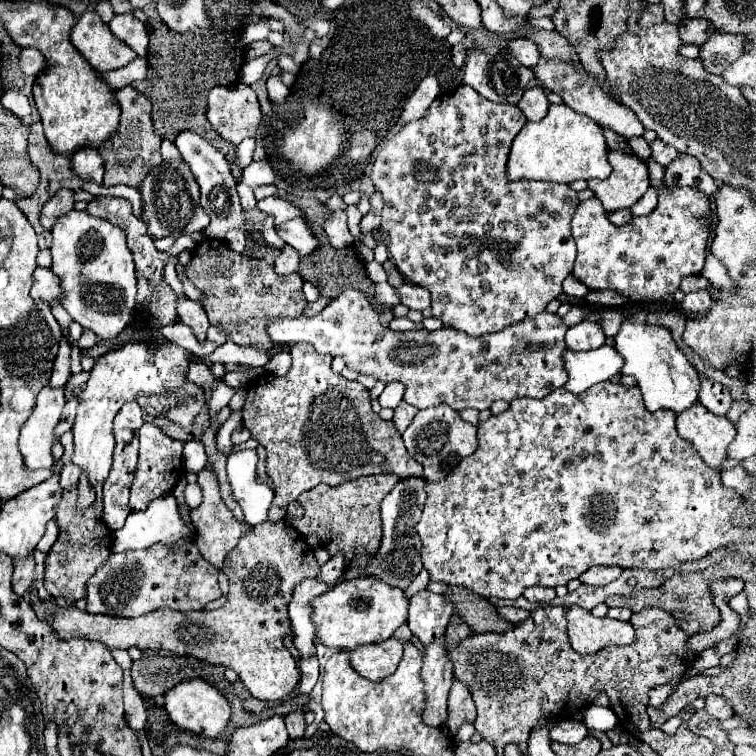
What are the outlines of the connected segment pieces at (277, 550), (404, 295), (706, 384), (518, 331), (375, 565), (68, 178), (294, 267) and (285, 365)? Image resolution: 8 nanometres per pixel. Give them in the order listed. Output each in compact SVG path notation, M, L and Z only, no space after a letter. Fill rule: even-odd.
M264 522L254 526L250 534L244 534L236 548L226 556L222 572L230 580L230 592L226 598L226 604L218 610L198 610L198 612L176 612L176 610L154 610L146 616L140 618L112 618L112 616L102 616L102 614L88 614L82 612L74 606L62 608L54 598L40 600L34 604L36 616L48 624L48 616L52 616L50 628L54 630L56 638L60 640L70 640L70 638L88 638L102 642L106 648L122 648L128 650L130 646L136 646L140 650L170 650L176 654L186 654L194 656L198 660L206 660L210 664L222 664L226 668L234 668L244 686L250 690L250 694L258 700L268 700L268 702L280 702L288 696L294 694L298 682L300 682L300 668L290 650L284 646L282 638L286 632L290 632L290 622L288 622L288 602L292 600L292 592L298 582L306 578L316 578L320 572L318 562L314 560L314 550L306 544L304 536L296 532L292 526L284 522Z
M404 282L398 288L398 292L400 292L400 298L402 298L402 304L408 306L410 310L426 310L426 308L430 308L432 298L430 298L430 292L426 288Z
M708 378L702 380L702 388L700 388L700 398L698 398L712 414L716 416L726 416L726 412L730 410L730 406L734 404L730 390L724 384L712 382Z
M344 290L336 300L332 300L322 314L308 318L288 318L288 320L274 320L270 322L268 334L276 344L296 344L296 342L310 342L316 352L330 354L330 356L342 356L346 366L360 372L374 376L376 380L388 384L388 382L402 382L406 386L406 402L416 408L430 408L430 406L450 406L452 410L462 408L476 408L486 410L494 400L516 400L516 398L544 398L552 390L566 384L566 370L562 364L562 352L566 350L564 334L566 326L576 326L586 316L594 312L590 308L572 306L566 316L542 312L542 316L536 316L536 320L524 320L522 324L512 324L510 328L504 328L502 332L496 332L494 336L482 336L482 338L470 338L464 332L458 332L454 328L440 328L436 332L430 332L426 328L414 330L414 332L392 332L390 328L382 326L378 320L376 310L372 308L370 300L360 290Z
M422 476L402 478L394 486L394 490L390 490L390 494L386 494L386 498L382 500L382 504L380 504L382 544L380 544L376 556L372 556L368 560L364 576L374 576L374 578L380 578L382 582L386 582L388 586L406 590L410 586L410 582L422 570L422 560L420 560L422 542L416 532L416 524L418 524L422 510L424 510L424 500L426 500L424 484L426 484L426 480Z
M41 122L33 123L29 127L29 130L28 154L30 154L30 160L34 162L34 166L40 170L40 184L38 184L38 188L36 188L36 192L34 192L32 196L28 196L28 198L18 198L18 200L16 200L16 206L26 214L28 222L34 226L34 230L36 230L36 234L38 234L40 250L44 250L44 248L50 248L52 234L50 234L50 230L46 230L46 228L40 224L40 220L38 220L42 206L44 206L44 204L48 202L48 198L50 198L52 194L55 194L60 188L80 190L80 188L84 186L84 180L72 170L72 156L52 152L52 148L50 148L50 144L48 144L48 140L46 140L46 136L44 136L44 129Z
M286 246L280 256L276 258L276 266L274 270L280 274L280 276L288 276L292 272L300 272L300 256L298 252L294 252L290 246Z
M278 352L276 356L272 356L266 364L266 370L274 376L284 376L288 370L290 370L290 364L292 364L292 358L288 352Z

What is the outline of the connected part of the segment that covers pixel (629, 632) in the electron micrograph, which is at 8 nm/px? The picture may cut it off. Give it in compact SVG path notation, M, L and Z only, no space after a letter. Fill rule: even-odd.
M578 606L566 608L566 620L570 644L578 654L592 654L610 644L624 646L634 642L634 630L630 622L618 622L608 616L598 618Z

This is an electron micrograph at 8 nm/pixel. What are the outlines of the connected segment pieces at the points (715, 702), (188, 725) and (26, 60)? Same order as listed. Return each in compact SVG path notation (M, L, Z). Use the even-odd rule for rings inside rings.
M710 694L706 698L706 708L704 710L710 712L710 716L714 716L718 720L726 720L726 718L732 718L734 716L732 706L722 696L714 696L714 694Z
M202 680L182 682L182 684L174 686L172 692L166 692L164 698L166 698L164 708L170 716L170 720L174 724L178 724L178 728L182 728L182 730L188 730L188 732L194 732L194 734L200 734L200 736L206 736L206 738L216 738L228 726L228 720L230 720L230 714L232 714L230 704L208 682L202 682Z
M22 48L20 52L20 70L24 76L38 76L44 70L44 56L34 48Z

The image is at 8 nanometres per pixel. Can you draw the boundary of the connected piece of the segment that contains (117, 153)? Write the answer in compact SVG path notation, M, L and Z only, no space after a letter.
M130 84L120 88L116 92L116 100L120 102L122 114L118 130L100 144L100 152L104 156L104 186L110 184L128 184L132 188L138 188L140 180L150 172L150 168L162 164L160 156L160 134L156 134L152 126L152 104L146 96L138 94Z

